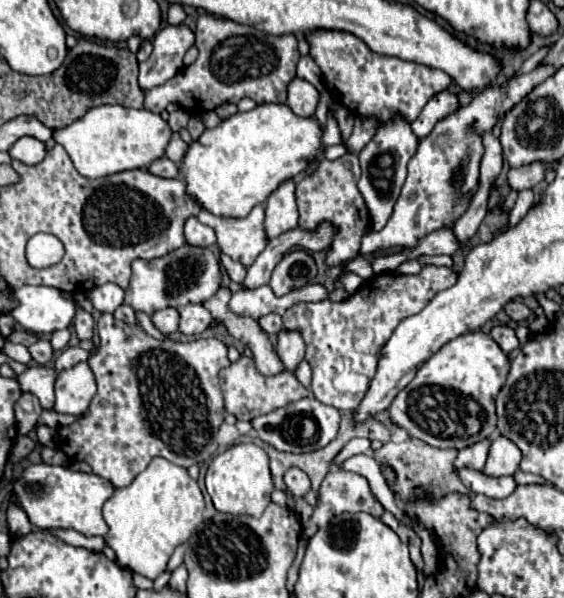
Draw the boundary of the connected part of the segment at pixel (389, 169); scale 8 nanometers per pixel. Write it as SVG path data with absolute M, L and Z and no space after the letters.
M394 115L390 121L378 127L372 141L364 145L364 149L358 153L362 165L362 177L358 181L358 189L364 195L364 201L372 217L372 231L380 231L388 223L392 215L392 207L406 179L406 165L410 157L416 153L416 147L418 147L418 137L412 133L410 123L404 117Z

